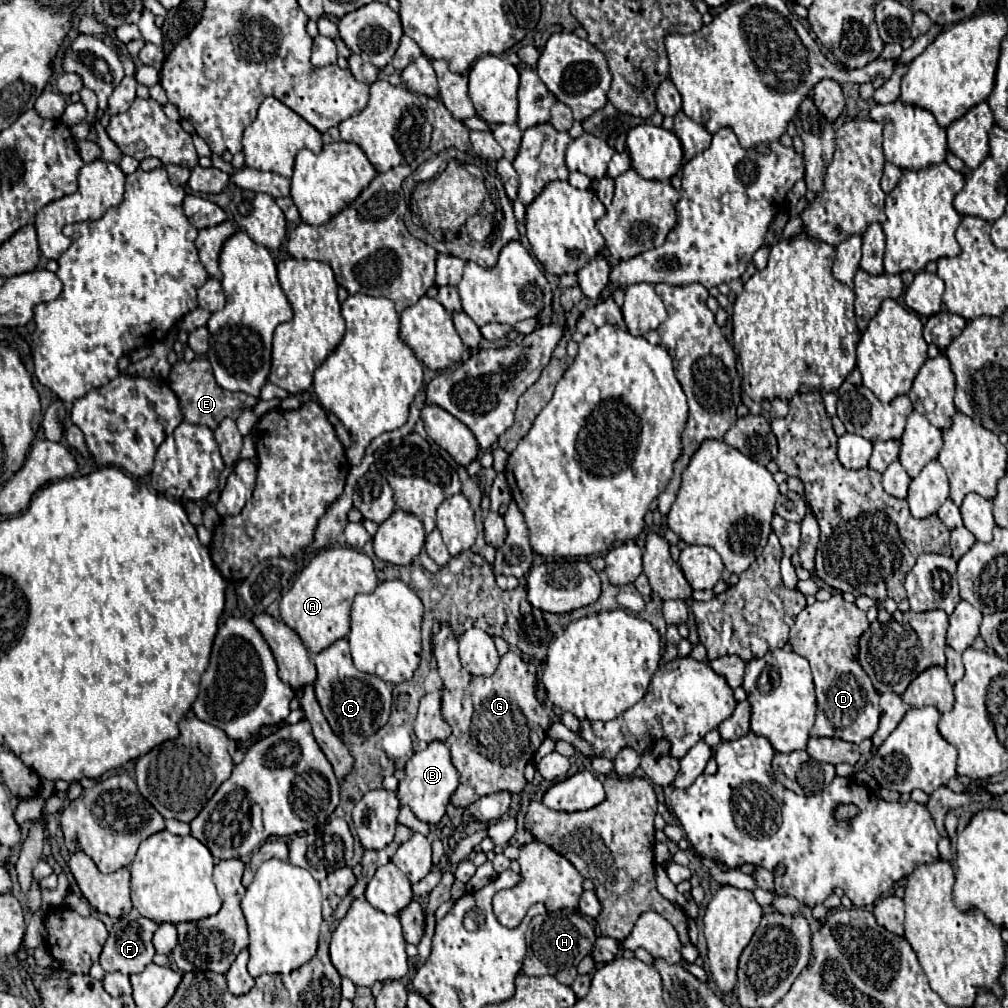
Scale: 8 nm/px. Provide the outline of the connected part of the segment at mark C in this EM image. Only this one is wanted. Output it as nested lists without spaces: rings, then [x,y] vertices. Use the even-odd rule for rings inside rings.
[[[339,639],[325,651],[317,653],[313,657],[313,663],[317,667],[315,679],[317,701],[333,733],[345,745],[361,745],[367,737],[377,733],[387,723],[391,711],[391,685],[387,685],[379,677],[355,669],[347,639]]]

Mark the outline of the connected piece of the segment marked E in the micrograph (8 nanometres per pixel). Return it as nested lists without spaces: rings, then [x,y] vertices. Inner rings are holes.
[[[195,357],[191,363],[177,361],[171,367],[167,383],[179,397],[179,405],[185,415],[185,421],[195,423],[195,425],[205,425],[209,429],[215,429],[225,417],[237,419],[241,415],[241,411],[253,409],[257,405],[257,399],[253,395],[245,395],[241,391],[233,393],[233,391],[225,391],[223,387],[219,387],[213,377],[213,367],[205,357]]]

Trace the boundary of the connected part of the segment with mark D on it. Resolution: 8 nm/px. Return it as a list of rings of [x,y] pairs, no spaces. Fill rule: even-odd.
[[[839,593],[833,595],[829,601],[813,605],[807,605],[795,619],[791,627],[791,647],[795,653],[805,657],[811,663],[813,679],[815,679],[815,691],[817,691],[817,719],[811,729],[811,737],[837,737],[849,743],[859,745],[863,739],[869,739],[879,725],[879,693],[873,689],[871,679],[857,663],[857,651],[859,651],[859,637],[869,629],[869,621],[865,617],[865,611],[861,611],[855,603],[847,603]]]

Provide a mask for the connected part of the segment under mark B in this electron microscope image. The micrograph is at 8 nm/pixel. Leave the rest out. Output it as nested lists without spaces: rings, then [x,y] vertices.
[[[433,741],[427,745],[427,749],[417,751],[409,763],[405,765],[405,777],[399,781],[397,797],[401,805],[409,805],[411,811],[419,821],[425,823],[439,823],[445,815],[445,807],[449,803],[451,793],[459,785],[459,771],[453,767],[449,757],[449,747],[441,741]]]

